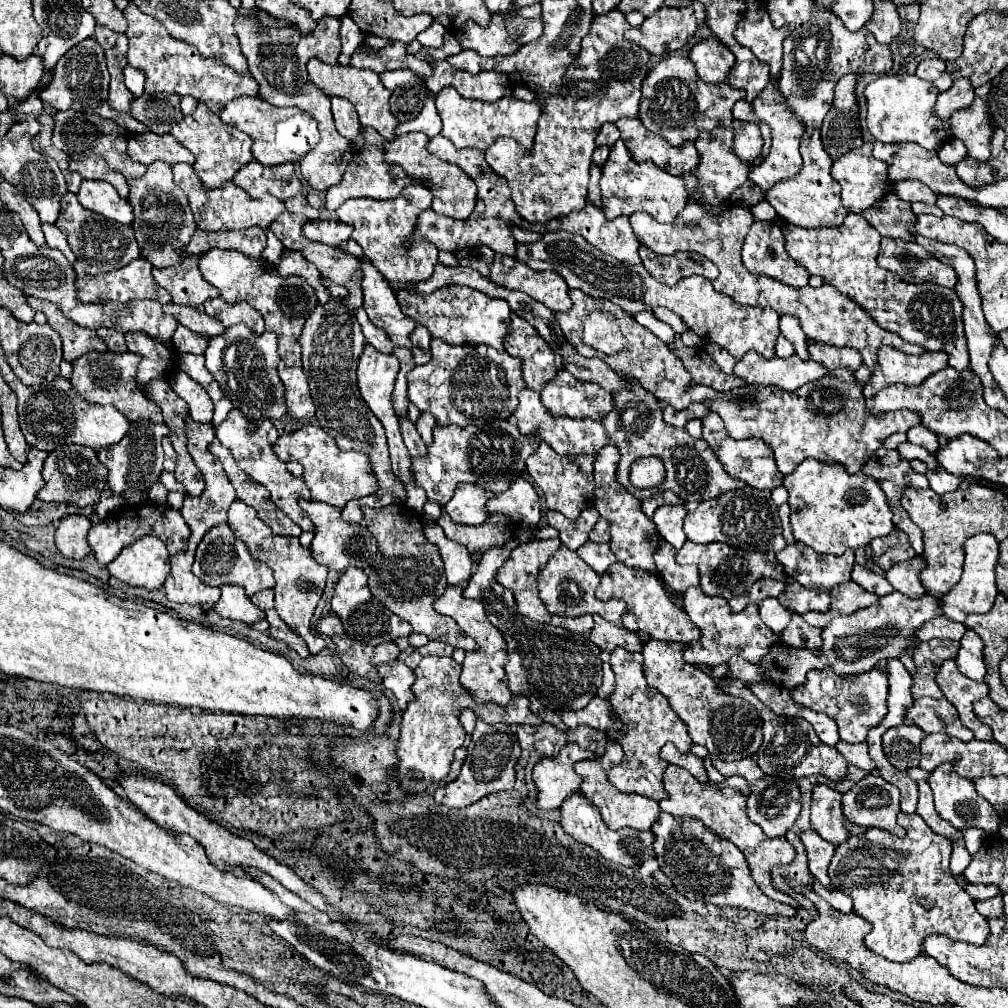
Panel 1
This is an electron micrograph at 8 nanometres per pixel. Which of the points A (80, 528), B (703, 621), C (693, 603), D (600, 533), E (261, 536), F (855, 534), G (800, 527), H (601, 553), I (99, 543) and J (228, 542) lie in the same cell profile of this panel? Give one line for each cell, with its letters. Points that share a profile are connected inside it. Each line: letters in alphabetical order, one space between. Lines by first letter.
A
B C
D
E
F G
H
I
J

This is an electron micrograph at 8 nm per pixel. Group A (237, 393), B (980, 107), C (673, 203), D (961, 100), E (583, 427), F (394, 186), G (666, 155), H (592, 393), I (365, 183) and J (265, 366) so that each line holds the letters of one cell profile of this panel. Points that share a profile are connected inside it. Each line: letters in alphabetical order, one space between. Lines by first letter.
A J
B
C
D
E
F I
G
H

